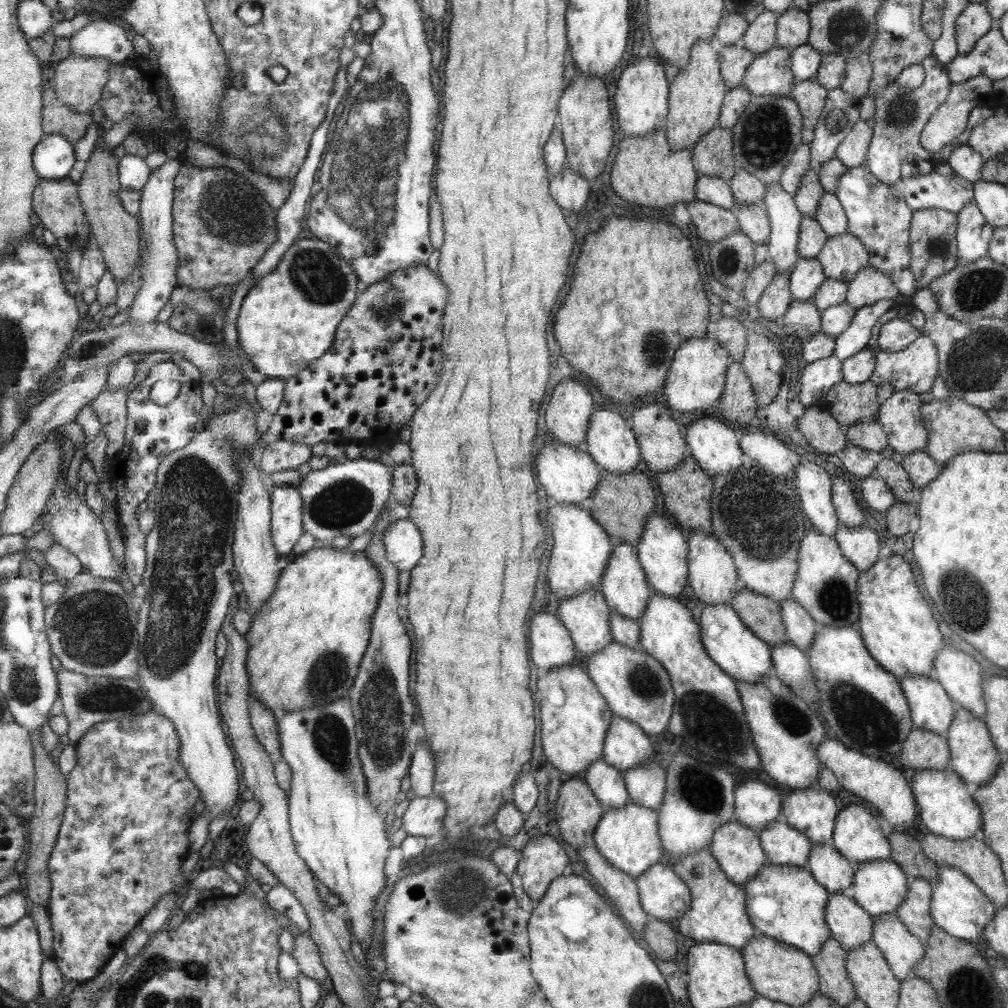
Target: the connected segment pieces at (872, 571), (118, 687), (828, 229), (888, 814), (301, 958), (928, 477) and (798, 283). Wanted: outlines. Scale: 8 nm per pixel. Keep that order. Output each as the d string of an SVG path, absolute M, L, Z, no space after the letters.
M901 555L877 559L872 568L859 572L857 603L860 604L860 638L868 652L886 671L897 678L909 675L932 676L933 664L941 649L941 634L929 606L913 582L909 564Z
M61 666L57 670L60 682L60 692L63 704L63 714L69 722L66 735L74 746L87 734L87 731L97 723L111 719L123 720L132 716L142 715L147 711L159 712L149 702L144 687L136 679L114 679L111 676L94 677L79 673Z
M824 193L814 218L829 237L847 232L848 216L835 194Z
M833 738L825 739L821 741L821 745L817 745L817 755L821 765L827 767L835 775L838 787L871 802L879 811L879 816L887 821L889 826L893 829L897 829L897 826L899 828L911 826L911 822L915 820L915 796L911 796L911 790L905 778L895 768L887 766L885 759L871 760L869 755L846 747L844 743Z
M307 934L292 935L293 948L290 955L295 958L299 973L320 984L327 978L327 970L321 962L319 948Z
M924 450L897 457L912 486L922 488L940 476L941 465Z
M816 257L797 260L790 274L789 290L792 298L798 301L812 300L819 292L821 284L827 280Z

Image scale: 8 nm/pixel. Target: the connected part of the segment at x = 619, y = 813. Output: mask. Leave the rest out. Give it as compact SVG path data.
M630 801L621 808L604 810L604 816L601 817L600 824L597 824L595 833L590 836L590 842L608 863L636 879L656 865L659 860L661 844L659 844L658 828L657 810Z

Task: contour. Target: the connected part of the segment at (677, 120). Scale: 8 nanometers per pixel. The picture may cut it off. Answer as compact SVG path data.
M697 41L693 45L688 65L669 81L669 114L663 129L674 152L692 148L705 133L717 126L720 110L724 106L723 81L715 50L709 42Z

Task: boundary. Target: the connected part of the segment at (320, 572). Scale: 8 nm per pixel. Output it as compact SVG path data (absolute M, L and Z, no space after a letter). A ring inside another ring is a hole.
M319 543L311 550L295 556L280 571L276 592L265 601L261 612L252 616L244 638L249 646L245 657L249 697L263 702L276 720L291 710L307 710L347 697L370 644L373 613L380 604L382 590L384 579L381 578L381 572L363 552Z

